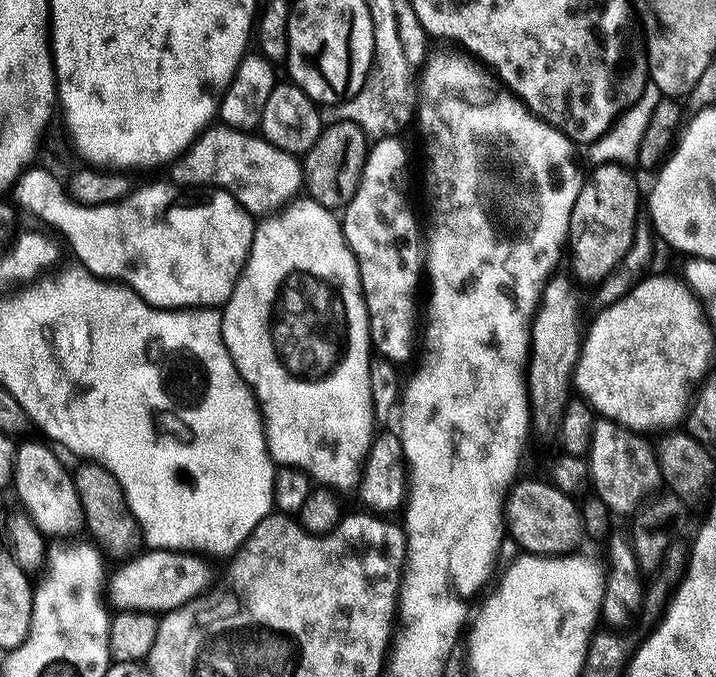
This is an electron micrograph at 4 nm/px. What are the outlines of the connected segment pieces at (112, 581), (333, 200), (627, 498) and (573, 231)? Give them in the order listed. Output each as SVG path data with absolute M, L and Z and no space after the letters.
M144 550L121 563L116 573L106 580L106 600L113 609L122 612L150 612L163 614L172 612L178 606L190 601L205 591L213 581L214 572L208 569L209 561L194 554Z
M338 120L321 131L320 137L302 157L302 184L307 195L317 200L323 208L343 209L358 190L360 175L368 157L369 137L354 122Z
M597 419L592 428L592 444L588 448L586 457L590 465L590 478L594 483L595 495L605 504L617 517L628 516L639 513L644 504L644 499L655 490L661 487L662 477L660 474L660 463L656 460L656 448L648 445L643 435L633 432L631 428L623 428L615 420Z
M602 163L592 168L592 176L585 179L582 190L578 194L578 202L574 202L574 210L570 214L570 226L568 227L567 247L572 248L572 272L571 275L577 281L584 284L600 284L612 271L623 265L624 257L633 246L635 232L638 225L636 207L641 207L642 197L636 188L635 175L623 163Z

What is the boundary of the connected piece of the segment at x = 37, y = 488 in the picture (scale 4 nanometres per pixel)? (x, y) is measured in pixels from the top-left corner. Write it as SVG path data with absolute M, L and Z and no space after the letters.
M21 443L16 449L16 475L14 477L14 489L16 496L21 500L23 511L34 522L34 526L46 538L52 536L72 536L76 531L84 528L84 511L78 498L76 481L71 471L64 469L64 464L51 452L51 447L46 448L42 444L24 444Z

